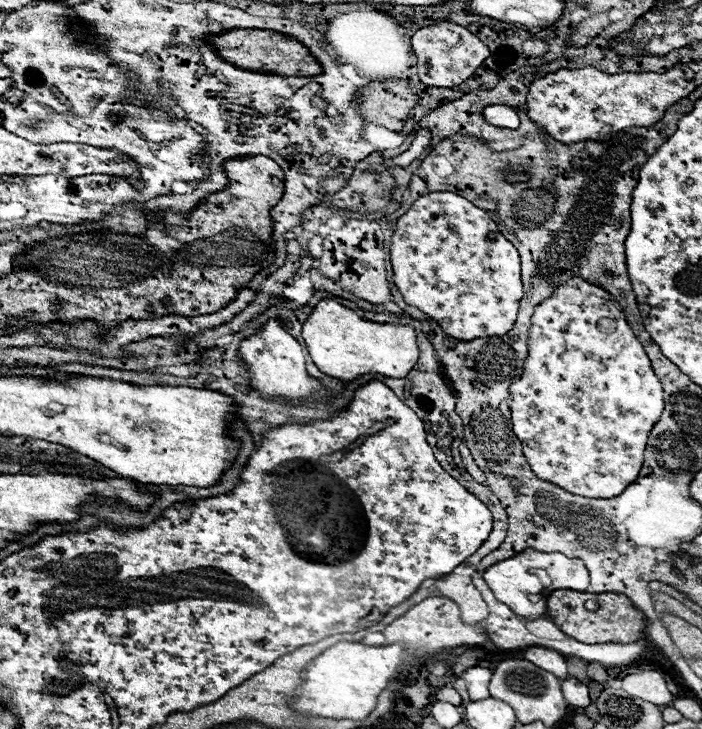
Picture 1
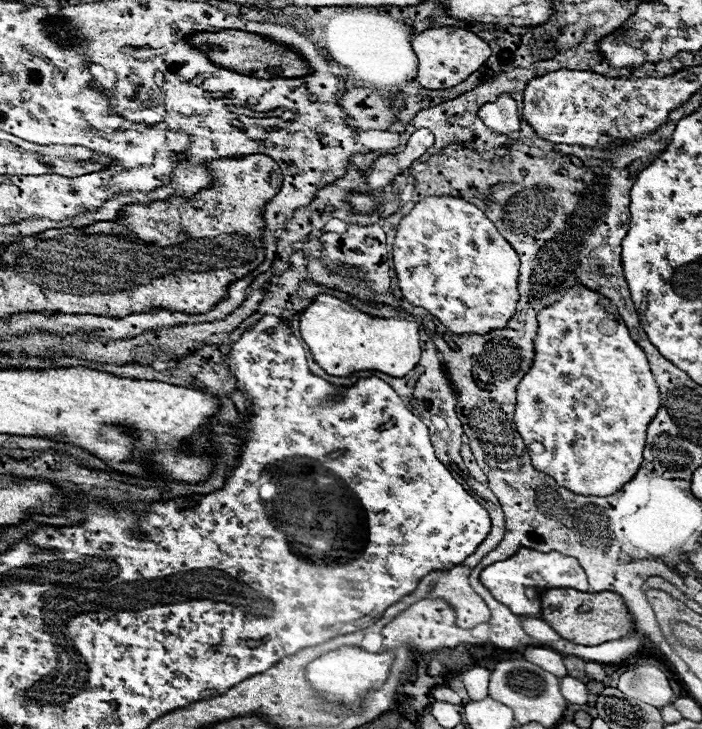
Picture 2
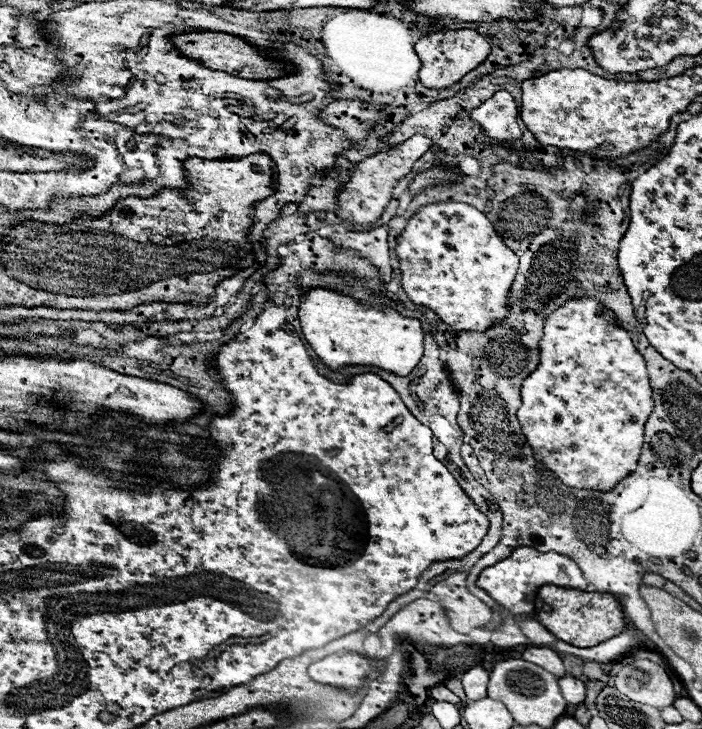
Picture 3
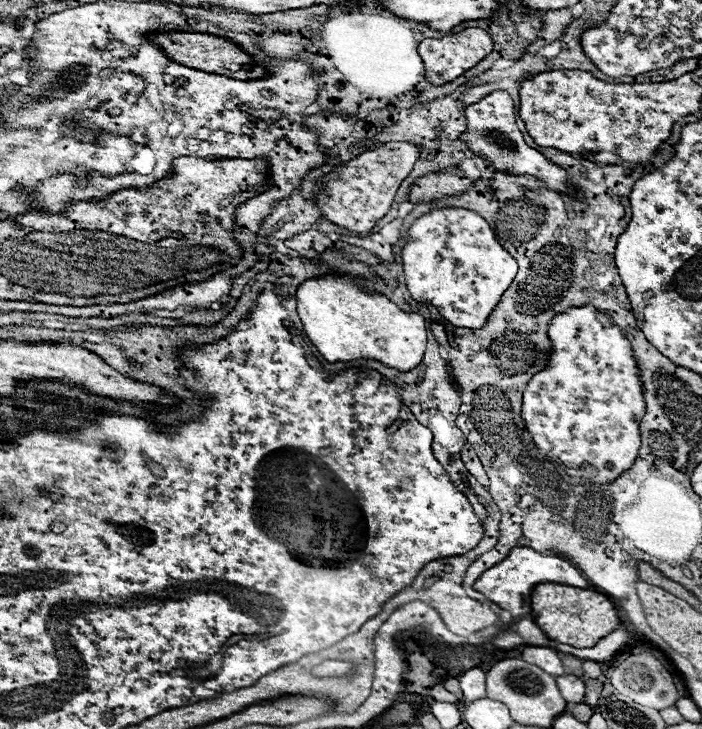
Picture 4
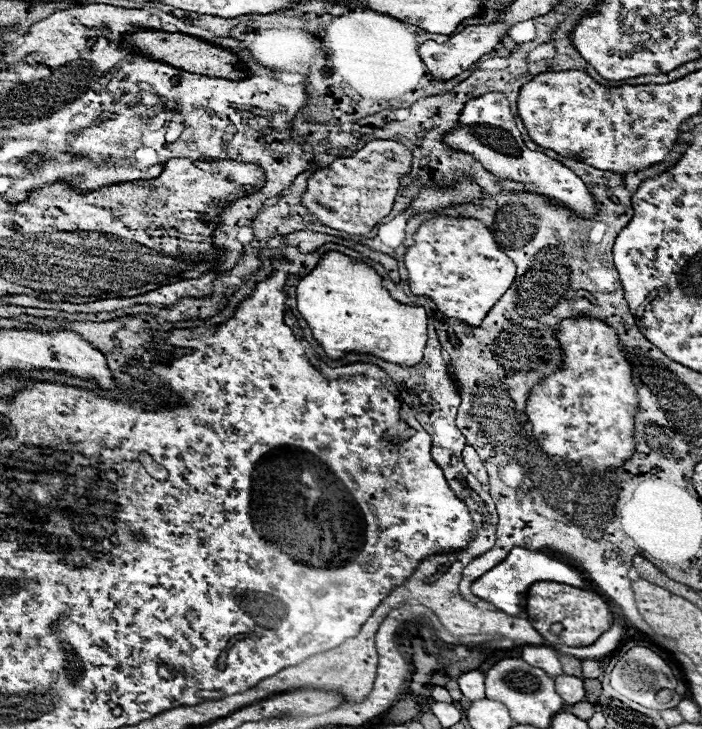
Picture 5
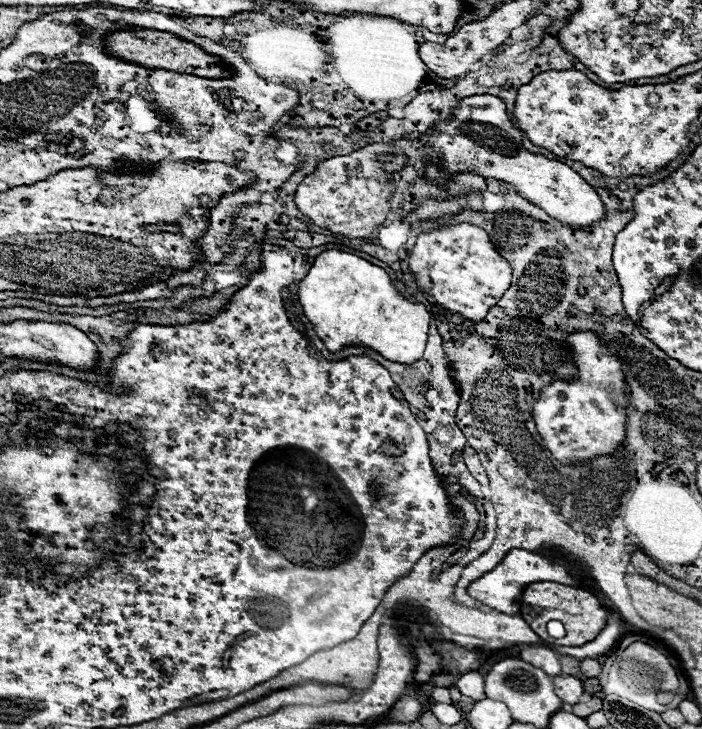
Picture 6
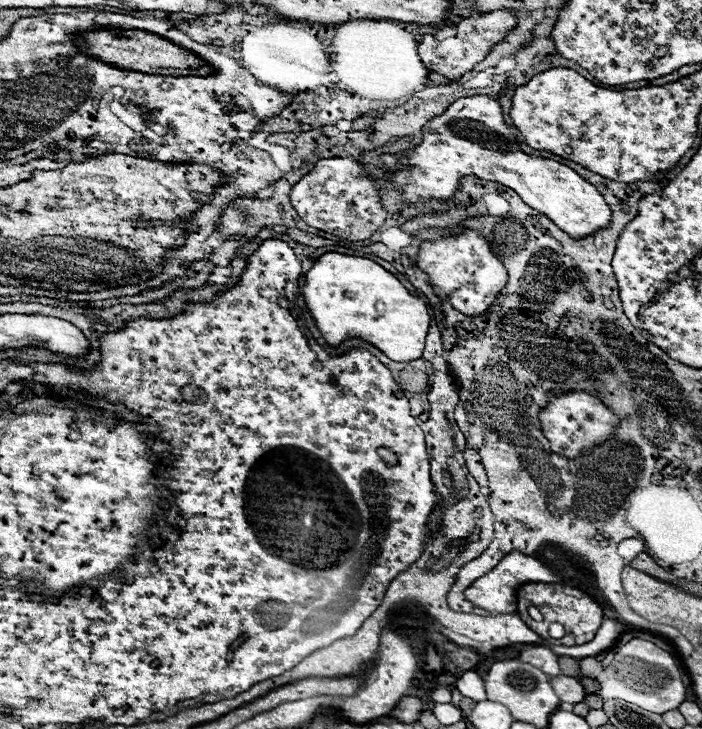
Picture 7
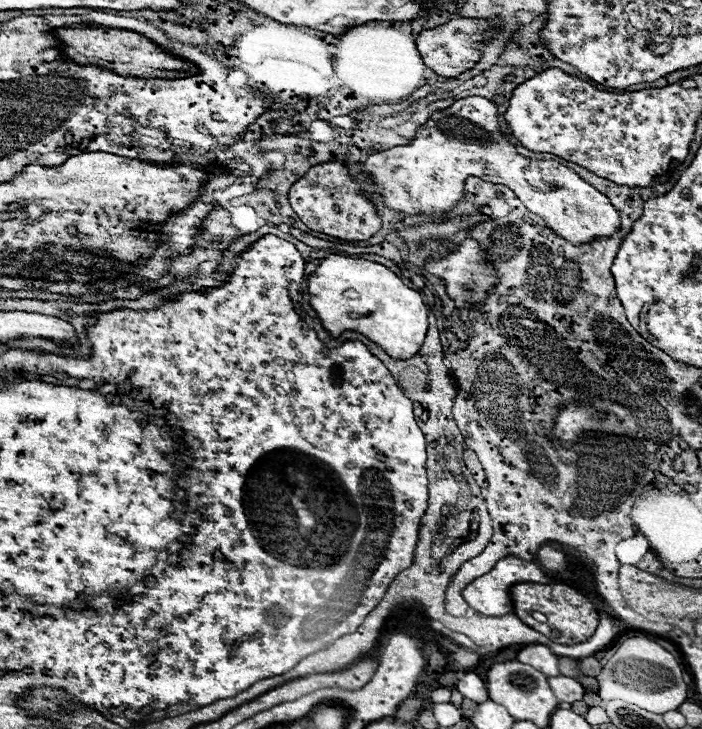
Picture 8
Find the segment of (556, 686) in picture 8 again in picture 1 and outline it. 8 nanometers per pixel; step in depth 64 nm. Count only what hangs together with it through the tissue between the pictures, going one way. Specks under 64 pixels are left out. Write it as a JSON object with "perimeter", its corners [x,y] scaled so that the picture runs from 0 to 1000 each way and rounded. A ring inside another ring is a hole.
{"perimeter":[[[806,930],[806,933],[801,933],[801,952],[803,952],[806,963],[815,966],[815,968],[832,971],[832,968],[840,966],[835,938],[829,938],[829,936],[821,933],[821,930]]]}

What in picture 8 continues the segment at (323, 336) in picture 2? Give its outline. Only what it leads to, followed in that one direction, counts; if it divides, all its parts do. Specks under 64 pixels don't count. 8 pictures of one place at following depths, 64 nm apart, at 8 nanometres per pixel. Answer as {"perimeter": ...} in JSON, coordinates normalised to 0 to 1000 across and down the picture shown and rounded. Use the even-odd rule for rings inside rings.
{"perimeter":[[[470,348],[442,379],[439,401],[444,422],[473,461],[484,461],[490,453],[507,453],[538,469],[558,491],[584,491],[604,469],[610,422],[601,406],[538,359]]]}

